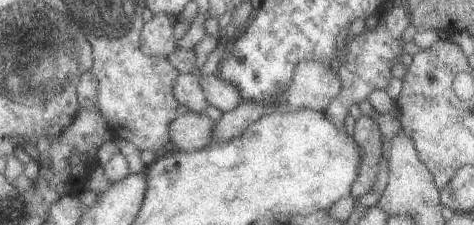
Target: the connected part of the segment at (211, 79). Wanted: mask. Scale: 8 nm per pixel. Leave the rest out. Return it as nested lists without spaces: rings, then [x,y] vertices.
[[[197,68],[191,73],[194,74],[194,78],[198,78],[198,84],[200,84],[202,88],[208,105],[216,107],[224,113],[234,110],[236,106],[242,103],[238,88],[234,88],[234,86],[228,84],[228,82],[223,82],[219,76],[214,74],[203,75],[201,70]]]

